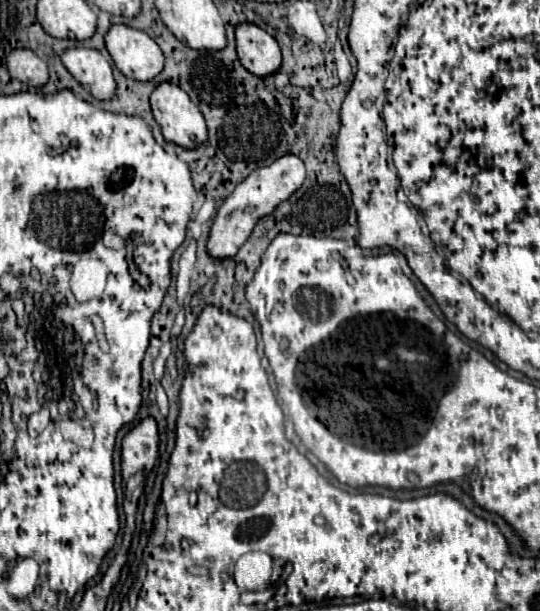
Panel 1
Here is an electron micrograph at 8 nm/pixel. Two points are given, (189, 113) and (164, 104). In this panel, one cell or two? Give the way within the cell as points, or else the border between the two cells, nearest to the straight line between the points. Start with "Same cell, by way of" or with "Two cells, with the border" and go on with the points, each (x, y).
Same cell, by way of (176, 111)

